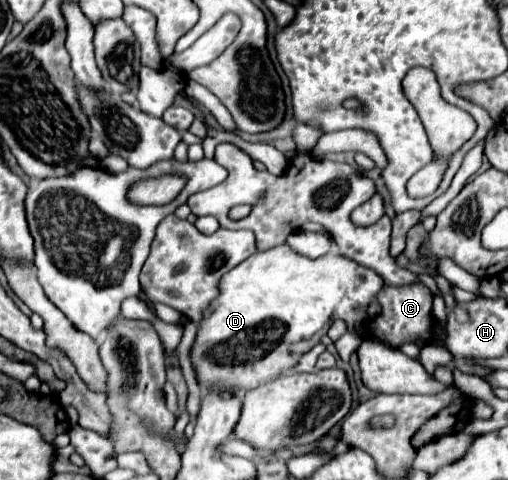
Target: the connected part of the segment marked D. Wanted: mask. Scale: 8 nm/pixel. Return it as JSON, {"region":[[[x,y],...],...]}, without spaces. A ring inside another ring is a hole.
{"region":[[[282,245],[250,255],[220,279],[218,297],[210,303],[202,319],[196,323],[198,331],[194,345],[190,349],[190,359],[200,389],[224,397],[238,395],[242,399],[246,391],[256,389],[258,385],[270,379],[276,379],[288,369],[292,371],[300,361],[300,357],[304,355],[304,349],[310,351],[328,331],[334,319],[344,319],[348,331],[362,333],[368,323],[366,309],[382,287],[384,279],[376,271],[334,253],[326,253],[318,259],[308,259],[292,251],[288,245]]]}

